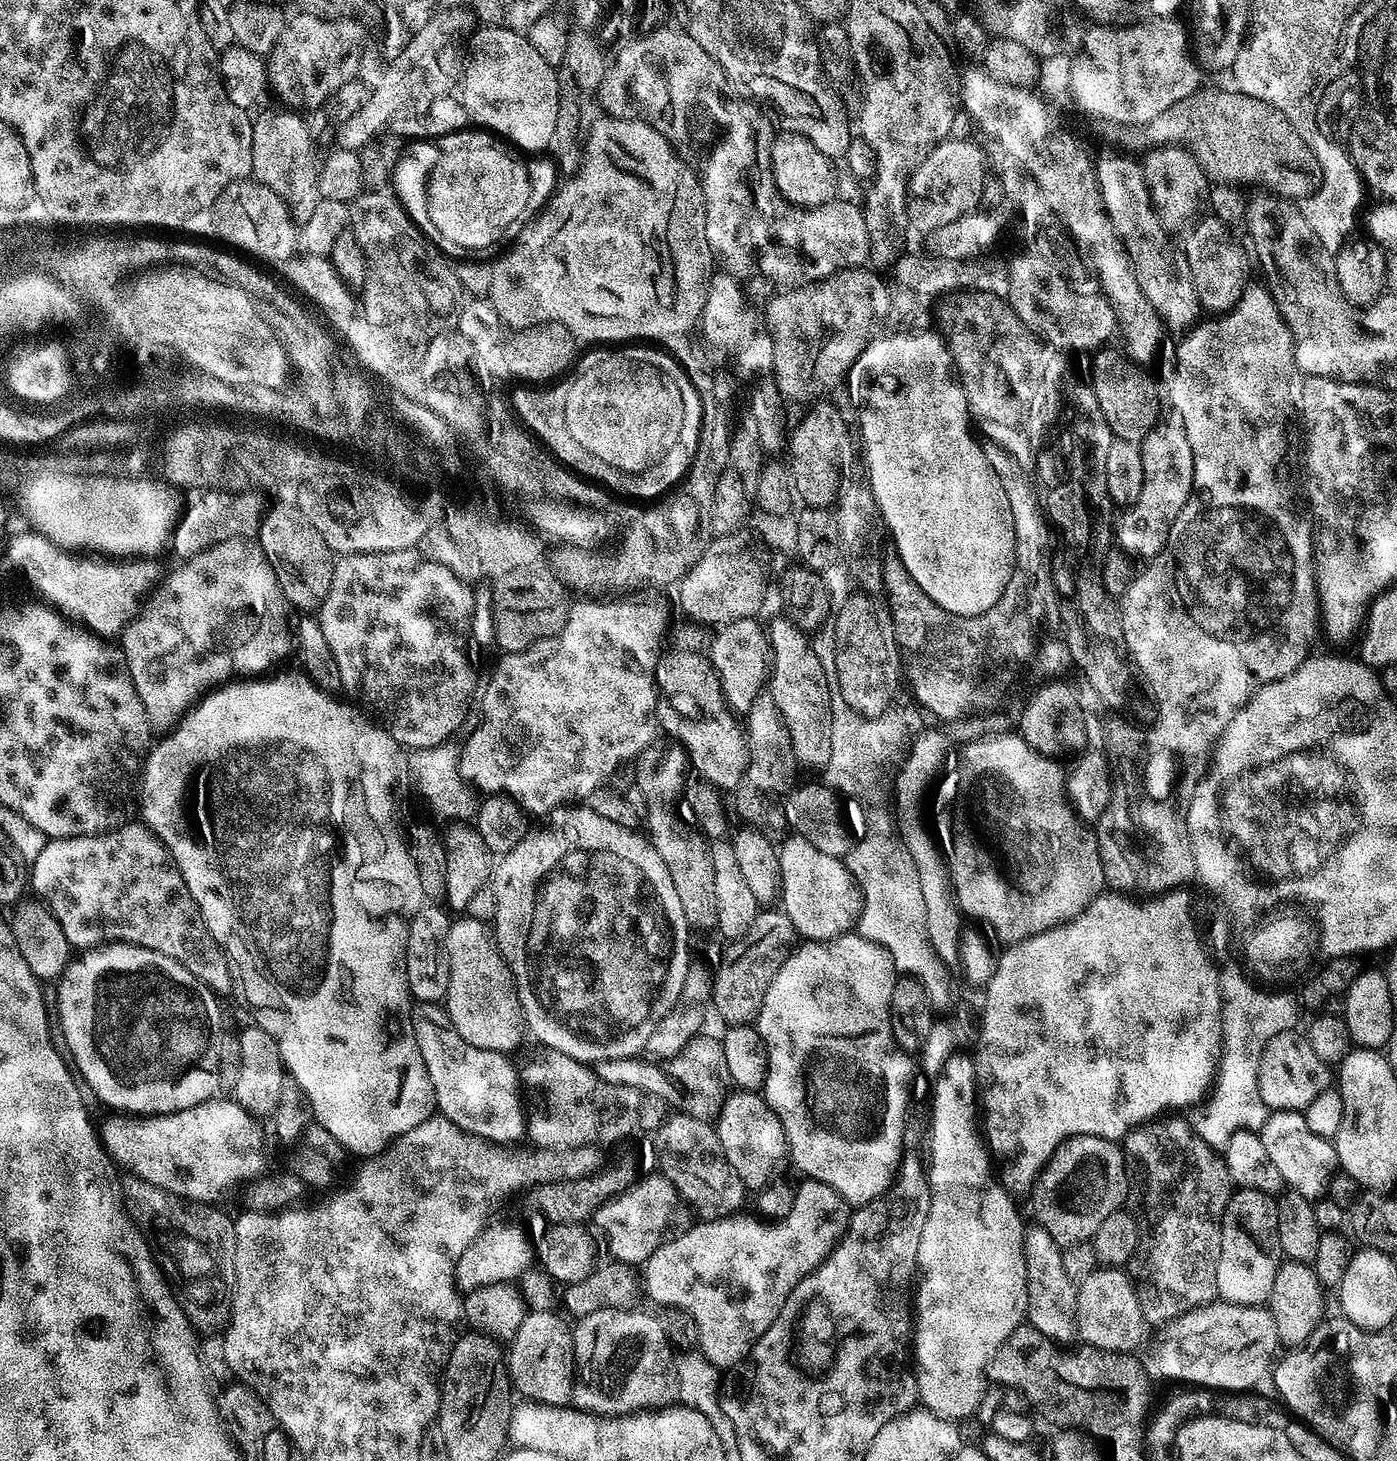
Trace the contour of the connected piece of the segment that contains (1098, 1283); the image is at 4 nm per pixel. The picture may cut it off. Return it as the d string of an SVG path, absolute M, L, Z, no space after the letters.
M1095 1269L1077 1285L1072 1317L1074 1332L1087 1347L1105 1354L1126 1354L1138 1340L1139 1324L1142 1324L1140 1307L1127 1273L1123 1269Z

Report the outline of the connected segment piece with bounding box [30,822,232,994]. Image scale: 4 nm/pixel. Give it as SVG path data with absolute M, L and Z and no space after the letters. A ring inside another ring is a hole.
M129 822L120 828L115 828L112 832L103 832L101 836L79 836L78 838L62 838L61 840L48 840L42 846L42 854L38 854L38 858L34 858L34 862L30 865L30 888L42 901L45 908L51 912L52 917L58 922L58 926L62 928L62 934L66 934L69 945L76 950L91 950L99 948L109 942L119 942L122 944L137 944L139 948L152 950L158 954L166 954L166 958L172 958L174 962L178 962L182 966L186 966L186 970L190 970L190 974L194 974L194 978L198 978L211 991L217 994L226 994L232 992L232 975L228 969L228 963L224 957L224 952L214 942L214 938L209 934L208 928L204 924L204 919L200 917L200 911L197 910L196 904L190 898L190 894L184 885L184 879L177 872L175 864L172 863L168 849L165 848L163 842L159 840L155 834L149 830L148 825L143 822Z

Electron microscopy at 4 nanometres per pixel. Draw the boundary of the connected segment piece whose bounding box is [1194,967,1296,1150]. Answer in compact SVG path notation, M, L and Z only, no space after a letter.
M1221 967L1218 977L1222 1047L1216 1065L1216 1079L1213 1080L1203 1105L1204 1113L1194 1123L1194 1131L1202 1142L1220 1150L1226 1142L1230 1142L1230 1138L1234 1138L1234 1134L1259 1133L1263 1126L1266 1109L1256 1093L1258 1058L1270 1038L1293 1027L1292 1018L1296 1014L1296 1008L1290 997L1280 993L1283 991L1265 990L1248 978L1232 980L1232 972L1228 968Z

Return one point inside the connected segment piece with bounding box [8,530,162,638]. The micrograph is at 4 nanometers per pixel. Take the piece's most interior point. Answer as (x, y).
(103, 593)

